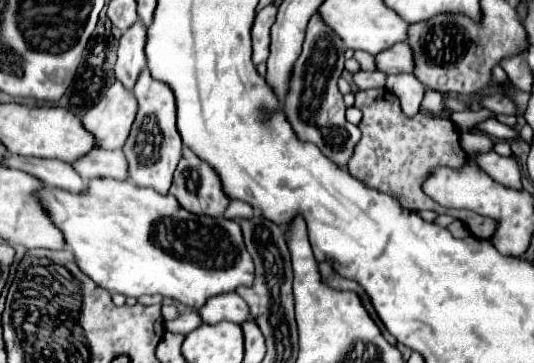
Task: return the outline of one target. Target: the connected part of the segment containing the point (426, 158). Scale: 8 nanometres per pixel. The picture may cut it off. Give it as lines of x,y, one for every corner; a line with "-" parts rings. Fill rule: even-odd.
387,88
357,90
355,106
363,112
363,120
359,124
363,136
355,146
353,158
349,160
349,172
355,178
361,178
371,190
381,190
391,198
397,198
407,210
421,212
423,208
431,208
437,214
449,214
461,220
473,236
491,238
491,234
495,232
495,222
491,218
479,216
469,210
441,208
421,190
421,182
435,166
459,168
465,164
465,152
459,146
459,132
449,118
437,118
421,112
409,118
403,114
399,98

